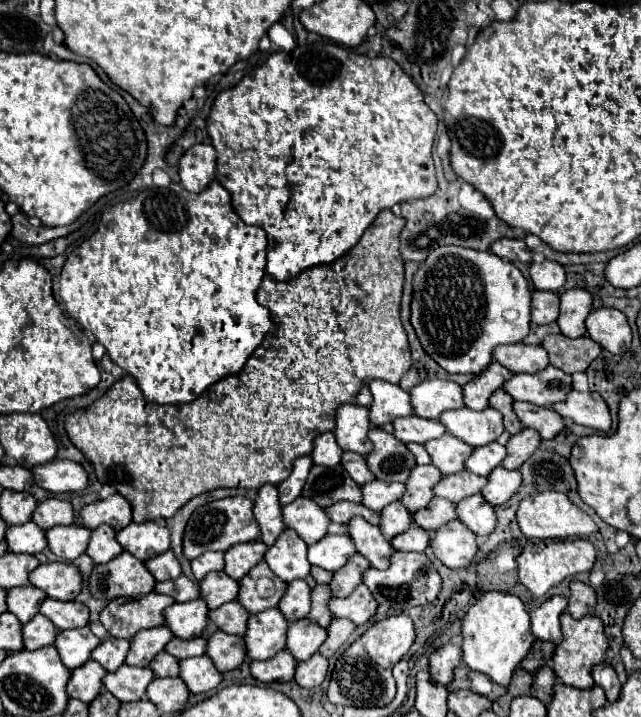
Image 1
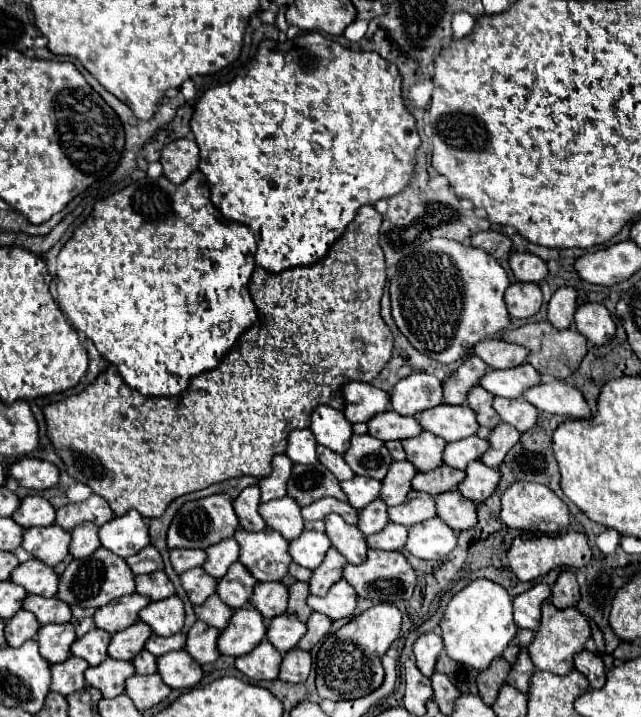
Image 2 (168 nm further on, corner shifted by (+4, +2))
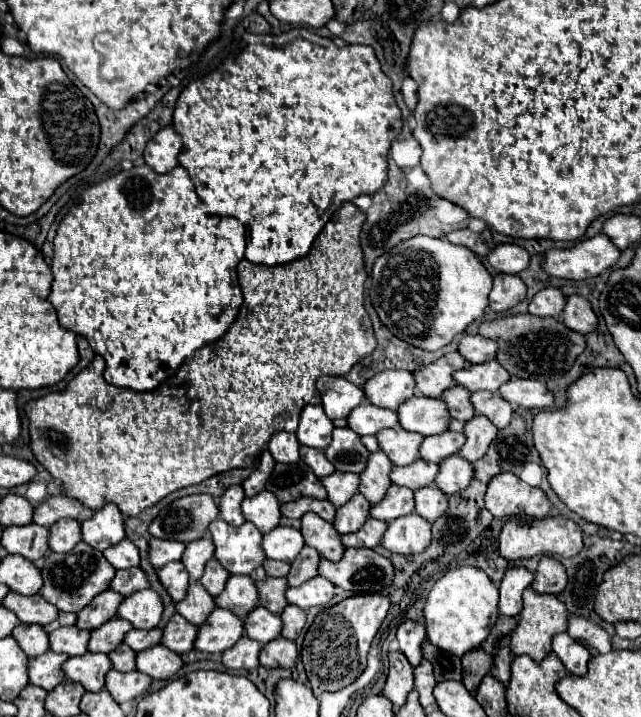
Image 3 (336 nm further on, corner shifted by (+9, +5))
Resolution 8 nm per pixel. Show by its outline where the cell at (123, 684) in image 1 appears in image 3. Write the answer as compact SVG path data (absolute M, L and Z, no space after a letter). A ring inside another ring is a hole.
M84 653L80 657L70 657L62 665L62 671L86 691L100 691L104 689L106 671L110 671L110 659L104 653Z

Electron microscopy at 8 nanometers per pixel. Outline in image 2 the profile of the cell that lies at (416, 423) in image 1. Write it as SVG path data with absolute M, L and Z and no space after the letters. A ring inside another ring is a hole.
M393 410L377 414L369 422L369 434L377 436L383 442L413 438L413 436L419 436L421 432L423 432L423 428L417 422L417 418L401 416L401 414L395 414Z

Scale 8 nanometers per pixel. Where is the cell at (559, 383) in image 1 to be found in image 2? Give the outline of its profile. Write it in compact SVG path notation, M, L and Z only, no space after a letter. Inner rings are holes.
M529 364L509 370L489 370L481 382L481 386L491 394L505 398L521 398L531 386L537 384L541 384L541 374Z

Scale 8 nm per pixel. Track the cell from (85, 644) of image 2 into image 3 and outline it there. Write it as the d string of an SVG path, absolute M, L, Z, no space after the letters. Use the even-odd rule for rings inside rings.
M60 627L48 633L48 639L50 639L50 651L66 653L72 657L86 653L86 639L90 639L90 633L78 627Z

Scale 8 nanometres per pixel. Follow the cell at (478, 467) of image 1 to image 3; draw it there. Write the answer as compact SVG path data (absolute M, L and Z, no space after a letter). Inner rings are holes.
M444 431L438 435L424 437L424 441L420 445L420 459L438 463L438 459L442 459L446 455L454 455L462 447L464 441L466 441L464 435L454 433L454 431Z

